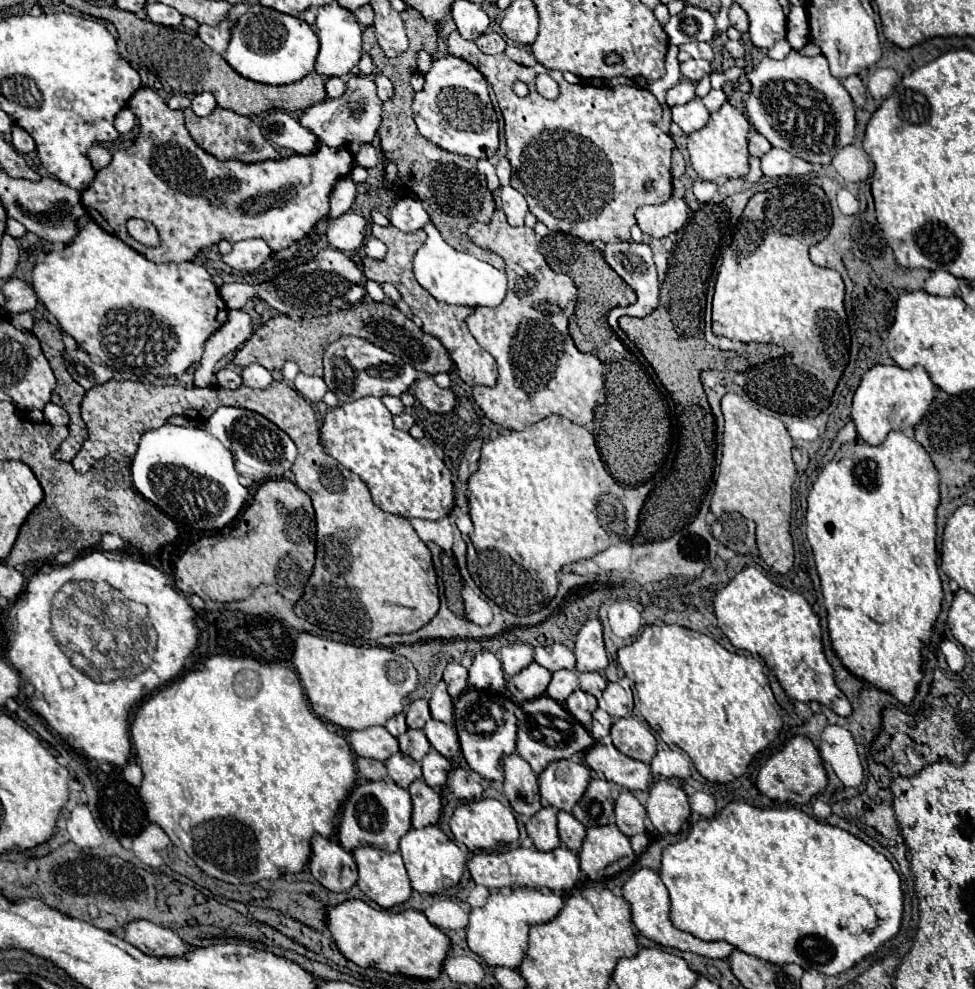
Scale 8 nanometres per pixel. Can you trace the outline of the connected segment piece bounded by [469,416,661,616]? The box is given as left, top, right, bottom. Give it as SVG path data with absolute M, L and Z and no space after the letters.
M547 416L521 432L503 430L481 448L479 470L469 476L469 514L475 526L471 542L477 550L477 570L469 572L471 578L499 608L517 616L539 612L557 594L557 572L563 564L593 558L609 546L635 538L645 498L659 480L653 476L639 486L617 484L601 462L593 434L563 416Z

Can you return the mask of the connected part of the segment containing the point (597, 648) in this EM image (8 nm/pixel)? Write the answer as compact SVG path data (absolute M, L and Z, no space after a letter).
M599 618L587 620L575 640L577 672L599 672L605 670L609 660L603 644L603 626Z

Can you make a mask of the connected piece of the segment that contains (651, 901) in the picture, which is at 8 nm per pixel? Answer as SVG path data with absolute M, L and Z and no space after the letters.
M641 868L637 870L625 884L623 884L623 898L629 902L631 906L631 920L635 924L635 928L649 940L661 944L661 946L669 946L669 948L677 948L683 952L695 952L701 954L705 958L721 958L727 960L729 954L733 952L733 946L727 942L703 942L693 934L687 934L683 930L677 930L671 920L669 920L669 892L665 888L665 884L661 882L659 874L649 870L649 868Z

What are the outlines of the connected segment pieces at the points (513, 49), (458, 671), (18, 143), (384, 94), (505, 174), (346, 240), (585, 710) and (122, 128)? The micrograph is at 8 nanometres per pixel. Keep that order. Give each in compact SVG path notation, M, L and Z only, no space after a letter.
M507 46L505 48L505 54L511 58L511 60L515 60L517 64L523 64L523 66L535 66L537 64L537 60L535 60L535 56L529 52L529 48L525 48L525 46Z
M449 664L443 672L443 680L447 682L447 690L451 694L451 698L459 698L467 688L469 688L469 682L467 682L467 670L461 666L461 664Z
M13 126L13 146L21 154L29 154L29 152L35 150L33 138L23 128L19 128L19 126Z
M377 74L377 94L379 94L379 98L381 100L391 100L393 98L393 92L395 92L395 88L393 88L393 82L387 78L387 76L383 76L383 74Z
M503 158L503 160L497 162L497 176L499 176L499 180L501 180L501 186L505 186L505 184L511 182L513 170L511 170L511 164L509 164L507 158Z
M349 212L337 220L329 220L327 240L337 250L345 250L345 252L359 250L365 242L365 230L367 230L365 218L355 212Z
M575 690L569 698L567 698L567 710L585 726L589 728L591 724L591 714L597 708L597 698L593 694L587 694L583 690Z
M123 108L123 110L117 114L117 118L115 118L115 128L117 128L119 134L131 132L131 128L133 128L135 124L137 124L137 120L135 120L135 116L133 116L133 112L131 112L129 108Z

